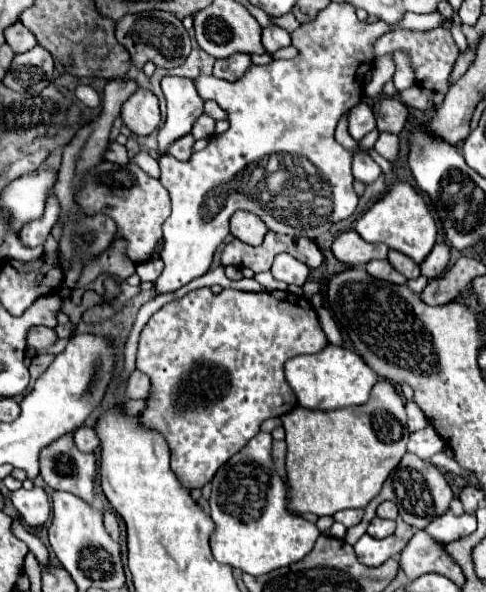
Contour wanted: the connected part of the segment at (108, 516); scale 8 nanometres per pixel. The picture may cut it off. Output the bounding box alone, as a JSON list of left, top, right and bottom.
[104,512,120,540]

